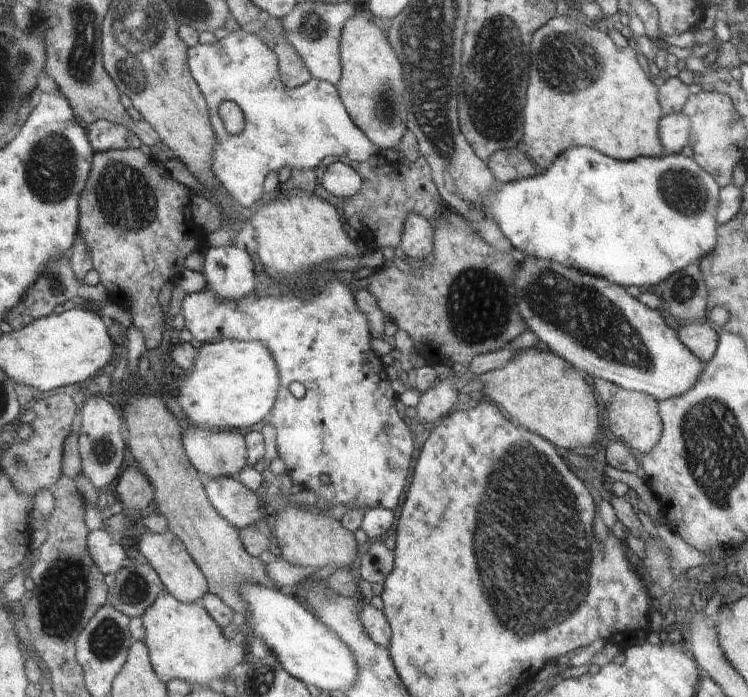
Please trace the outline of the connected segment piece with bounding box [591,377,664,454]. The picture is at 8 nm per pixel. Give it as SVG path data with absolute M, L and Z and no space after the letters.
M593 378L594 390L598 390L598 396L602 398L608 418L605 420L610 422L610 431L619 438L619 441L626 442L632 448L646 454L656 446L658 440L662 436L663 428L662 419L659 415L657 400L649 394L643 392L629 391L620 388L616 384Z

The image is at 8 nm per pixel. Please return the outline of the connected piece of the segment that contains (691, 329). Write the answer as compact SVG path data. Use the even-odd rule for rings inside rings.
M706 319L682 323L677 334L693 354L708 364L720 344L718 329Z

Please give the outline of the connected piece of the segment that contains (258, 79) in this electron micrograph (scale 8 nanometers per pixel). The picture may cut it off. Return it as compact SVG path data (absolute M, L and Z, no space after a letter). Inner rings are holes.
M236 30L216 44L199 42L189 47L188 56L189 70L202 94L210 98L210 110L214 110L214 130L218 130L220 144L213 170L225 191L242 207L250 208L256 200L265 197L264 178L280 168L315 169L330 155L346 155L356 162L368 162L378 155L373 141L346 114L337 86L317 78L298 88L284 86L277 53L258 35ZM222 100L238 102L242 108L246 126L240 136L228 136L224 130L216 114Z

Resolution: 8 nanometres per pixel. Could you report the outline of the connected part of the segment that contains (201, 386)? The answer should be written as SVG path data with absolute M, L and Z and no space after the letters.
M222 339L221 341L204 342L196 345L196 360L194 368L188 373L183 383L176 387L176 395L172 403L176 405L188 424L201 429L219 430L232 428L239 431L250 428L262 422L268 414L273 412L277 404L278 386L281 385L280 371L278 370L272 352L266 343L255 341L237 341Z

